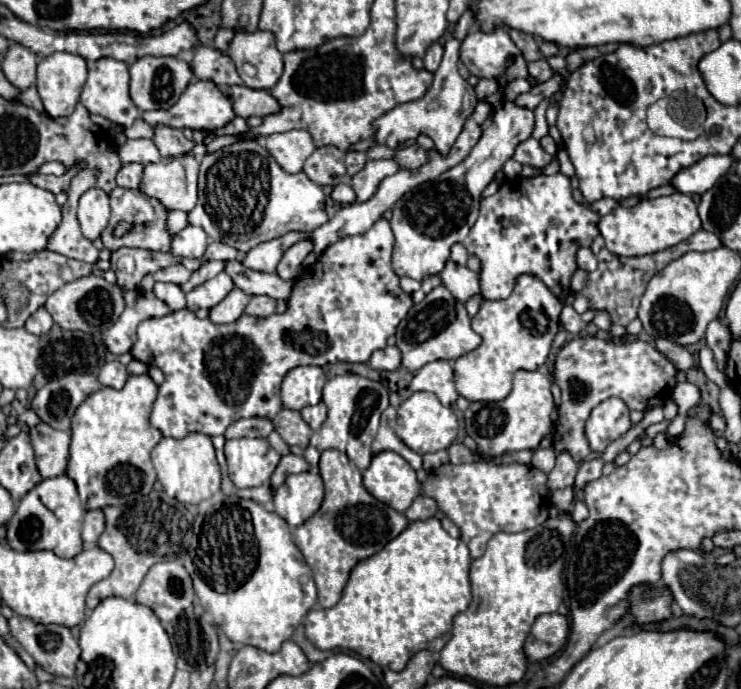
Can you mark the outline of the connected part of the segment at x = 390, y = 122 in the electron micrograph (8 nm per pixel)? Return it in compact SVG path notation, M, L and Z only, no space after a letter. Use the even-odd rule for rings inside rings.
M455 38L447 40L443 62L441 62L439 70L435 72L433 86L427 90L427 94L423 98L401 104L375 120L375 126L377 126L375 140L379 144L385 144L389 148L397 148L397 144L411 140L411 138L417 138L419 134L425 134L435 142L437 152L441 152L443 156L447 156L451 152L457 136L461 134L461 128L465 126L465 120L473 114L473 108L477 106L477 96L475 96L473 86L467 80L463 80L457 72L459 46L461 46L459 40L455 40Z

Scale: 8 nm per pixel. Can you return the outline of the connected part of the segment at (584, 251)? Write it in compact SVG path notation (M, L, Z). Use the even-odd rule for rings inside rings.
M581 248L577 252L577 264L579 264L579 268L583 268L587 272L593 272L597 268L599 260L597 260L597 256L589 248Z

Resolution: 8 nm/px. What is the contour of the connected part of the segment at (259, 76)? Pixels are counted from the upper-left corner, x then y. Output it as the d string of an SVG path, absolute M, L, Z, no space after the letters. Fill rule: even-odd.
M261 30L253 32L253 34L237 32L235 38L229 44L229 56L237 64L237 72L239 72L241 80L243 80L243 84L247 88L265 88L265 90L271 90L279 82L279 78L281 78L281 72L283 72L283 54L275 48L275 38L273 38L271 32L261 32ZM245 64L253 66L253 76L245 74L245 70L243 70Z

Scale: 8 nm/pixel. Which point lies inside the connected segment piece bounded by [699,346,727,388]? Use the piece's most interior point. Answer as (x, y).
(707, 362)

